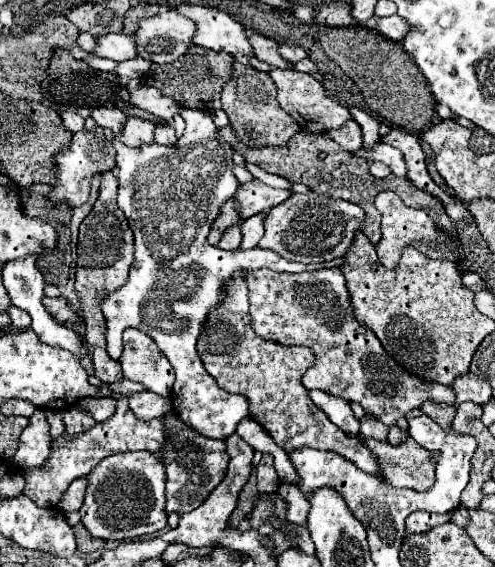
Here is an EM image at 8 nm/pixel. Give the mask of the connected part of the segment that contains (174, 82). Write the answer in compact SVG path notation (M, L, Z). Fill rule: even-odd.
M191 46L183 56L171 64L151 64L147 76L153 88L161 90L165 96L171 96L183 108L199 108L205 112L221 108L221 88L231 76L233 56L221 52L209 52L197 46Z

